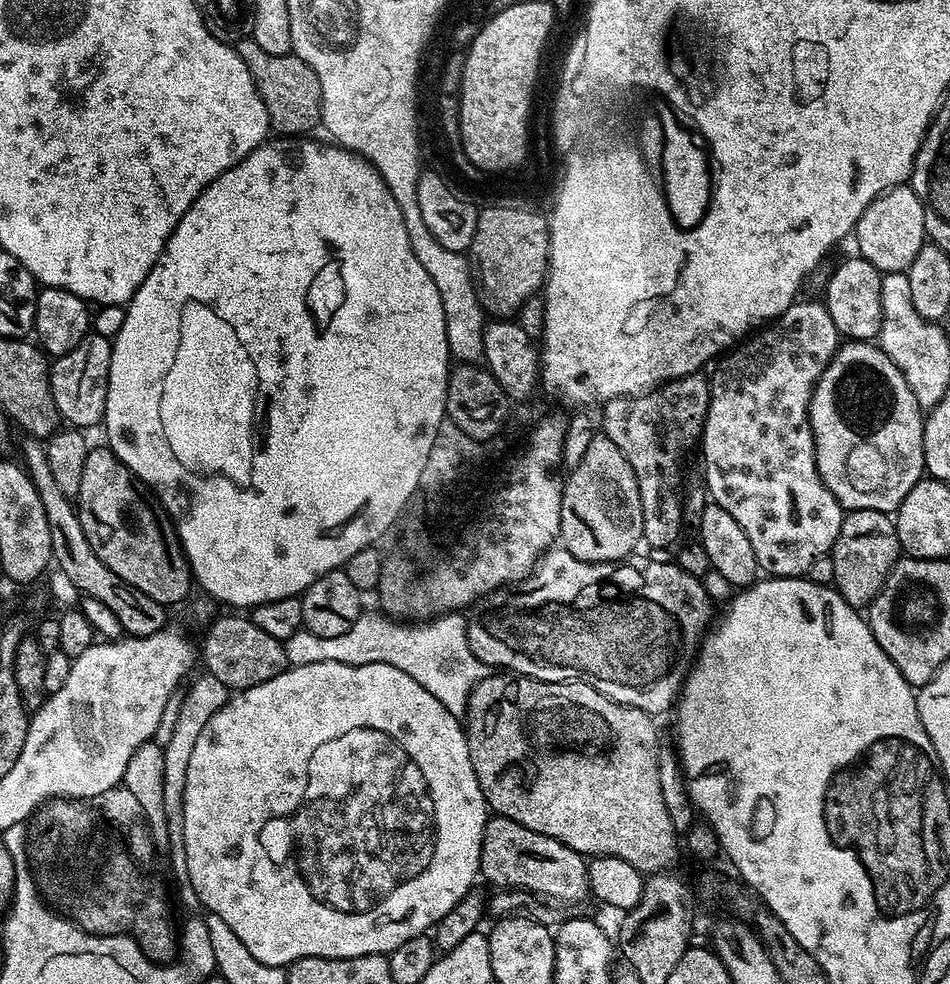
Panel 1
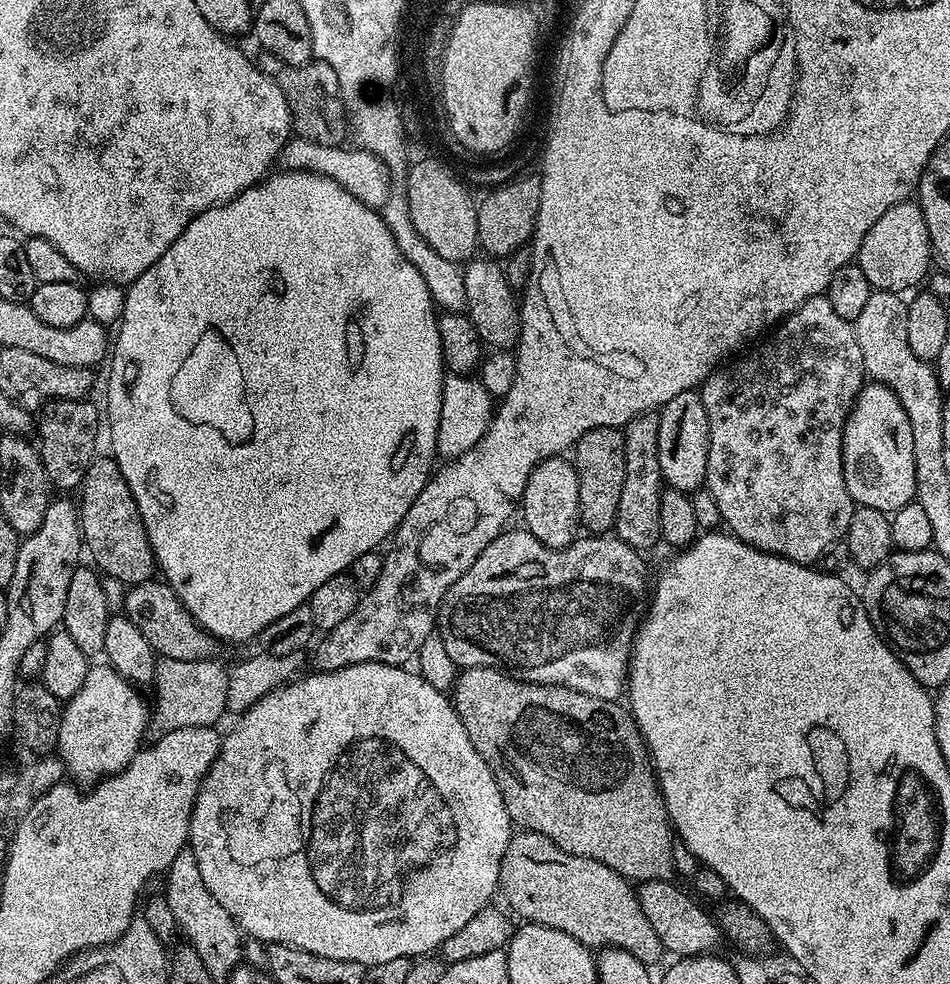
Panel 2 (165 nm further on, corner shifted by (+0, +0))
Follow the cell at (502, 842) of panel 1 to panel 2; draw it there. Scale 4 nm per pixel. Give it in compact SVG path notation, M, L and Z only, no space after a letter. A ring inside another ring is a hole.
M517 831L513 835L512 840L506 846L506 852L502 854L502 862L500 863L500 886L499 895L504 895L504 900L509 904L507 907L513 913L517 912L521 917L521 921L530 924L541 924L542 926L550 926L550 930L562 930L562 934L570 934L570 938L574 938L578 942L588 945L589 949L603 950L605 948L621 948L626 950L626 954L634 954L634 958L638 958L643 964L655 966L659 962L660 956L665 955L662 942L658 938L658 934L654 934L654 926L650 926L650 920L646 918L646 914L642 914L642 906L637 889L633 887L629 881L625 880L614 870L610 870L610 866L602 866L602 862L594 862L590 858L582 858L574 854L566 854L566 850L562 850L558 846L554 846L554 842L550 842L550 838L546 838L542 834L534 834L533 832Z

